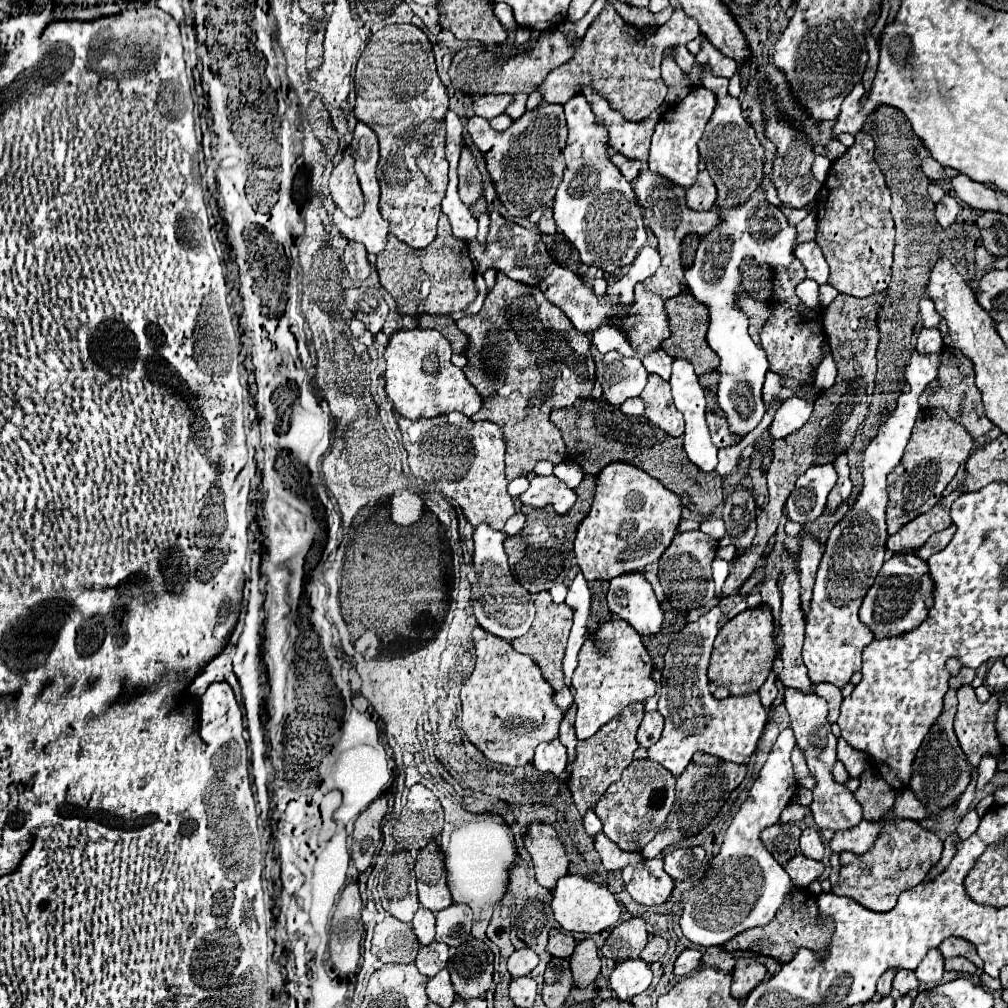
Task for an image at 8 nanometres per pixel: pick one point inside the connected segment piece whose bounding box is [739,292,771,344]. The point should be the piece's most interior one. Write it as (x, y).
(757, 312)

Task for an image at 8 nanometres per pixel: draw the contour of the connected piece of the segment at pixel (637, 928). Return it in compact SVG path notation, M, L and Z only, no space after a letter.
M629 918L627 922L617 924L609 938L605 940L601 954L615 962L637 958L647 946L647 930L643 918Z

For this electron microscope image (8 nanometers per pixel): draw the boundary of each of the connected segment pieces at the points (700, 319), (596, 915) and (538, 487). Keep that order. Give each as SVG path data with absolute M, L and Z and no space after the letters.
M683 292L675 298L669 298L665 302L665 310L669 314L669 326L671 326L671 338L665 340L663 350L673 356L673 358L683 358L687 362L691 362L695 366L695 374L701 376L705 372L711 372L717 368L719 360L717 354L707 346L705 334L707 334L707 312L705 308L701 308L701 304L697 304L691 296L691 292Z
M565 874L563 878L557 880L557 884L553 888L551 908L555 912L555 920L561 924L563 930L585 932L585 934L599 934L607 928L613 928L621 914L621 908L619 908L615 896L605 886L599 886L591 880L587 880L583 876L575 876L575 874Z
M535 476L519 498L523 504L539 508L551 504L557 514L565 514L575 502L575 490L569 490L557 476Z

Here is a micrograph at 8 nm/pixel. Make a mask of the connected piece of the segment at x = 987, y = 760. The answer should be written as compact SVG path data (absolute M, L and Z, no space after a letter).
M987 754L981 758L979 762L979 776L977 776L977 790L983 790L983 786L993 778L993 774L997 772L997 758Z

